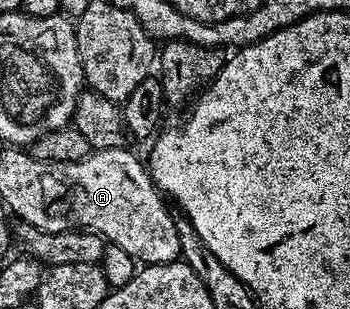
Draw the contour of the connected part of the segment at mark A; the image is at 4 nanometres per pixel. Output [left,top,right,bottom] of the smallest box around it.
[46,147,182,265]

